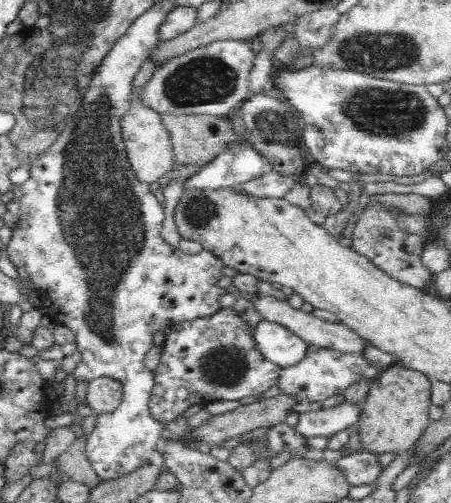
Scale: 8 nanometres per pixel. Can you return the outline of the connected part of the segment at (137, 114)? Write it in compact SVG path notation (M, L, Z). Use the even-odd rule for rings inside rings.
M146 59L140 66L140 71L132 85L130 109L121 121L121 136L131 168L138 180L147 184L158 182L166 172L169 172L176 165L172 141L162 122L162 115L146 107L141 99L141 92L144 90L147 81L152 78L156 68L158 67L153 59Z

